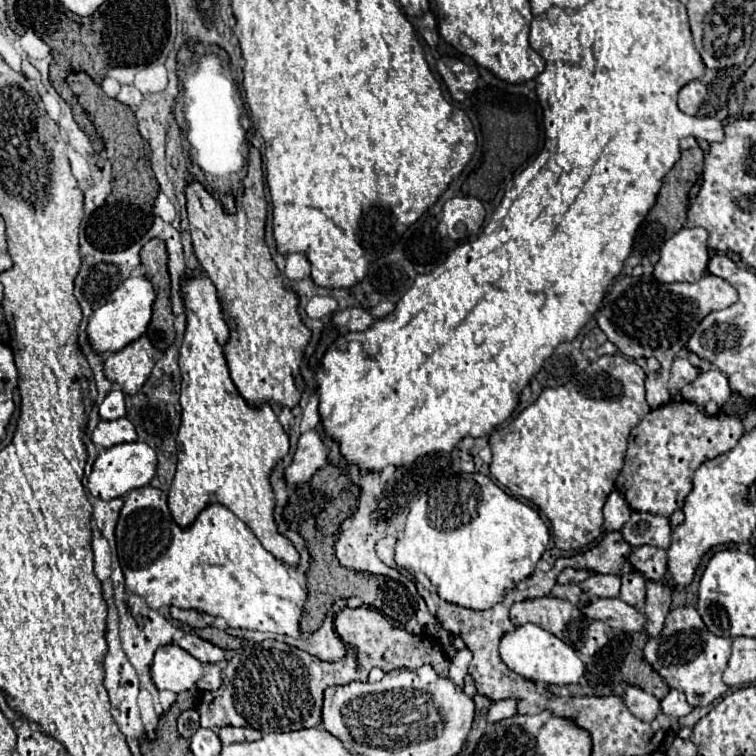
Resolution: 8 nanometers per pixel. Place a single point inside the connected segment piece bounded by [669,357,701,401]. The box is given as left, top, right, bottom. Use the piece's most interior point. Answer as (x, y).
(682, 372)

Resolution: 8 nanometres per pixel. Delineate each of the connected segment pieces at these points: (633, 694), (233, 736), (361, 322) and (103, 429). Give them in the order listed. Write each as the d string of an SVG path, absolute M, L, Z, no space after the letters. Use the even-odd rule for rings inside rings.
M627 687L627 693L623 697L627 709L641 721L653 721L657 717L657 713L661 711L659 707L659 699L645 693L639 687Z
M221 727L221 729L217 729L217 735L223 745L237 743L237 741L255 741L259 737L257 731L251 731L245 727Z
M353 307L353 309L349 309L349 321L347 321L347 331L365 331L365 329L369 329L371 327L371 323L373 323L375 319L365 311L365 309L361 309L361 307Z
M115 419L115 421L99 421L99 425L95 427L91 441L97 447L113 447L117 443L127 443L127 441L137 441L137 433L135 427L129 419Z

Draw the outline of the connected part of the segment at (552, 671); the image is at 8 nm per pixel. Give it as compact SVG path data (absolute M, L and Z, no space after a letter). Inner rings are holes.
M521 625L513 633L507 633L501 639L499 653L503 663L517 675L541 683L541 685L573 685L579 683L579 679L585 673L583 661L577 657L577 651L565 645L561 639L557 639L553 633L537 627L537 625Z

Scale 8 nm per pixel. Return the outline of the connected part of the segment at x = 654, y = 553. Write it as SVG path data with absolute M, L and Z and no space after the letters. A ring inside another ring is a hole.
M641 545L635 547L627 561L633 565L635 571L639 571L649 581L661 581L667 573L667 551L657 549L653 545Z

